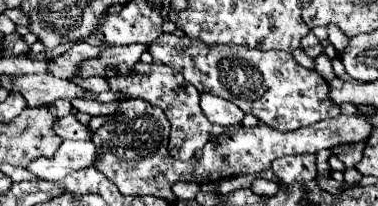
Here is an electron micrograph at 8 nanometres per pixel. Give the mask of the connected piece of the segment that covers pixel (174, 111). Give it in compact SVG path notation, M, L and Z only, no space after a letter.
M137 63L135 69L131 69L131 77L111 77L109 85L113 91L125 91L131 97L141 97L149 103L159 105L165 113L167 119L171 123L169 135L169 153L181 161L187 161L195 155L195 151L199 151L209 139L219 137L227 131L235 131L235 129L243 129L243 125L235 125L231 129L221 129L219 125L213 125L207 121L205 113L201 113L201 105L199 105L199 91L193 89L193 85L189 85L181 73L169 69L167 65L159 65L159 63Z

